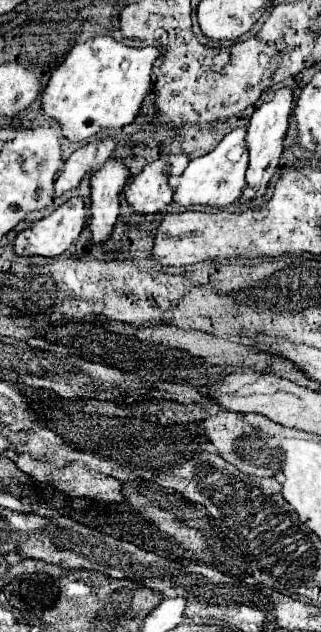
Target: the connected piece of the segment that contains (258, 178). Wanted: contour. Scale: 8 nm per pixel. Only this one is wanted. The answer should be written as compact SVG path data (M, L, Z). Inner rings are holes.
M292 87L276 89L274 97L270 101L262 103L250 119L248 135L246 135L246 143L248 143L248 151L250 151L250 163L248 163L248 171L246 171L248 187L244 189L240 201L264 195L266 185L268 185L270 177L274 175L274 169L278 167L278 159L284 149L284 137L288 131L288 119L290 119L290 111L292 111L292 93L294 93Z

